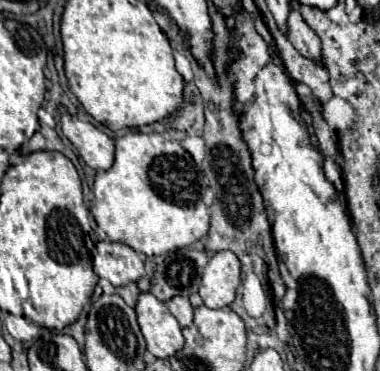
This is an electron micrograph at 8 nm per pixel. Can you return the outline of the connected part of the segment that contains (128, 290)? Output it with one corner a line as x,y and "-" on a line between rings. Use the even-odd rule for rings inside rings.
132,282
132,284
126,284
124,288
116,288
116,294
118,294
118,296
122,296
122,298
124,298
124,302
126,302
128,306
136,306
140,290
138,290
138,286

